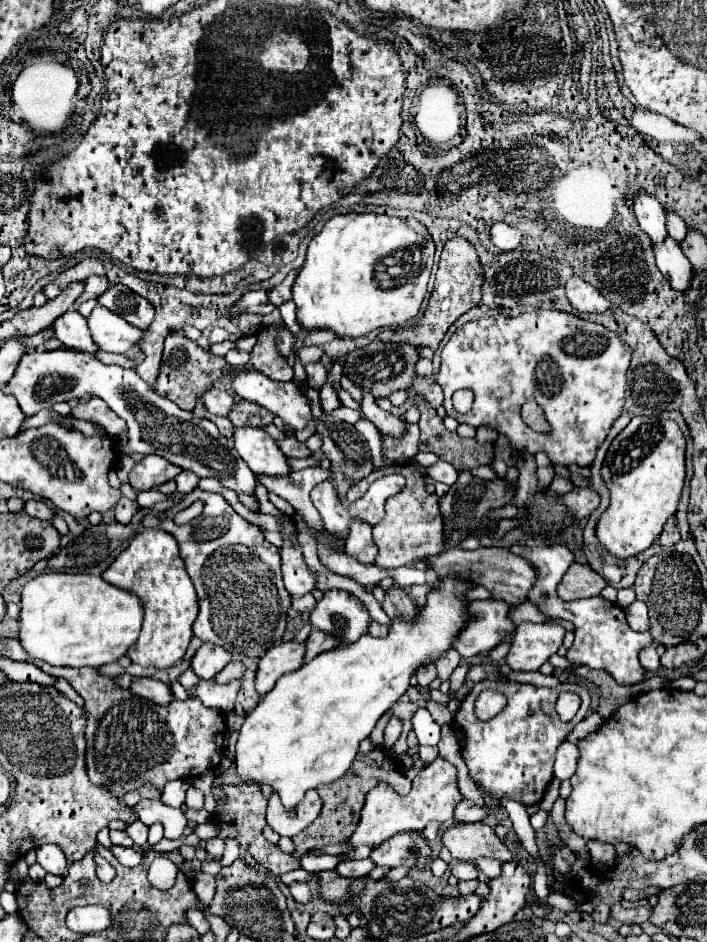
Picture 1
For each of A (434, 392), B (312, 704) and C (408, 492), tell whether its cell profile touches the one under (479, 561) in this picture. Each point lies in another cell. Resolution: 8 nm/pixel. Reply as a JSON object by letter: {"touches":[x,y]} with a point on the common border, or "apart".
{"A":"apart","B":{"touches":[459,574]},"C":{"touches":[433,554]}}

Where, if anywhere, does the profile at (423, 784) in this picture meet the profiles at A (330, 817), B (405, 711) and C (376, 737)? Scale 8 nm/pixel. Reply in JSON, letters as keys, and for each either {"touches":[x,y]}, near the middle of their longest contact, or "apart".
{"A":{"touches":[366,796]},"B":"apart","C":"apart"}

